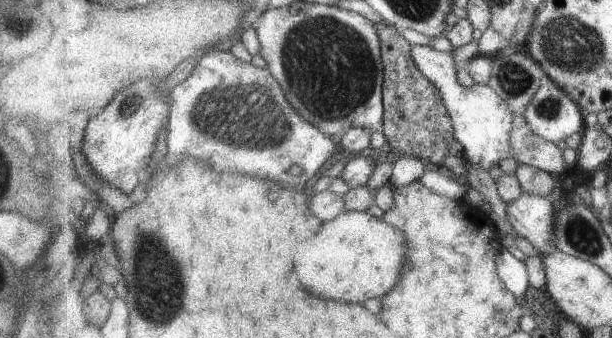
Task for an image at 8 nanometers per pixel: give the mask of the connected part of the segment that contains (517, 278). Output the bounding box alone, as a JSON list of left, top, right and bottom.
[497,247,532,313]

